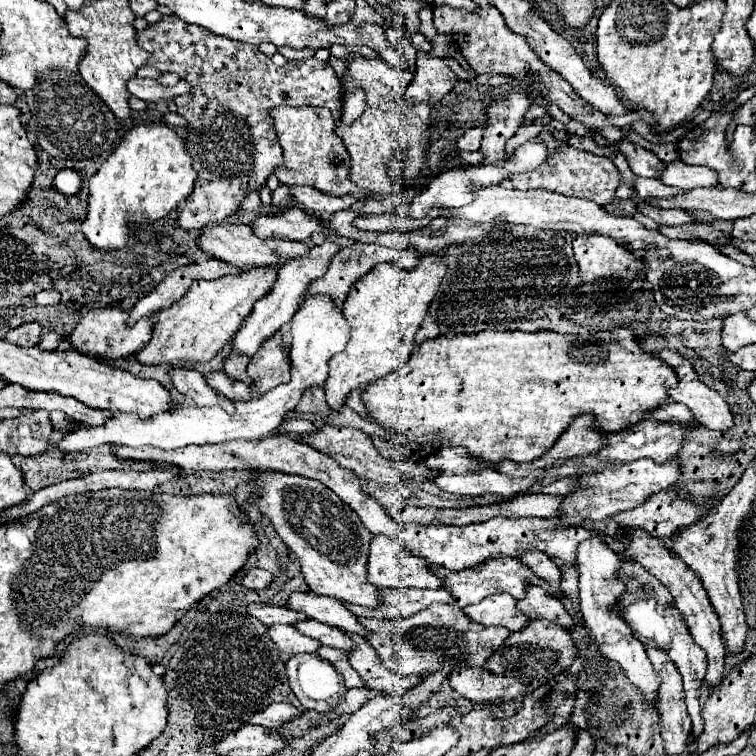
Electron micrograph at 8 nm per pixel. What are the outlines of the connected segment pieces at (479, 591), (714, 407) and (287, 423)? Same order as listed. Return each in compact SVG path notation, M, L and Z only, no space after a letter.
M506 556L506 560L486 560L486 564L478 564L478 568L466 568L462 572L450 572L446 568L436 568L436 566L430 566L430 570L438 572L438 576L444 580L442 588L446 588L450 592L452 604L458 606L458 608L464 608L468 604L476 604L476 602L484 600L486 596L500 594L500 592L508 592L514 598L524 598L524 594L526 594L524 586L526 584L536 584L536 586L544 588L548 594L552 594L552 596L564 596L558 586L552 586L546 580L534 576L530 572L530 568L520 564L518 558L510 558L510 556Z
M658 350L656 352L664 362L668 362L676 374L678 374L678 388L670 390L670 398L674 402L682 402L690 408L690 412L694 414L696 422L710 428L710 430L720 430L726 432L730 428L734 428L734 414L728 406L728 402L712 388L708 388L696 374L694 366L684 360L682 356L678 356L672 350Z
M286 418L282 422L282 426L278 428L280 434L286 434L286 432L294 432L294 436L298 436L298 432L316 432L316 424L312 424L310 420L306 418Z

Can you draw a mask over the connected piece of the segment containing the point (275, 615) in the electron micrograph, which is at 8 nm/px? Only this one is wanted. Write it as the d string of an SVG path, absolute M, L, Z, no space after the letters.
M248 604L246 610L250 612L250 616L258 618L266 626L272 626L272 624L294 624L294 622L306 618L302 612L294 612L290 608L270 606L270 604Z

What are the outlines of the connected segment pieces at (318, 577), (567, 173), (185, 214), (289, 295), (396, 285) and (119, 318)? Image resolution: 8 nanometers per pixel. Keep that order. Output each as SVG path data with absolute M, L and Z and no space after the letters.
M260 474L254 480L248 480L248 484L254 488L248 502L270 520L282 542L298 558L306 584L314 594L340 598L368 608L378 606L378 588L366 580L372 534L362 526L358 514L354 514L350 506L322 482L294 474Z
M544 128L538 134L538 138L546 140L546 148L548 148L546 162L542 166L538 166L536 170L532 170L532 172L522 172L518 176L512 176L510 182L512 182L514 188L518 188L518 190L546 188L546 190L552 190L552 192L558 192L558 194L564 194L564 196L576 196L576 198L592 200L600 206L614 200L614 192L622 182L622 174L610 158L596 156L592 152L574 148L568 142L564 144L562 140L556 140L548 128Z
M170 14L164 16L162 22L150 26L144 32L138 32L138 44L150 54L148 64L166 70L176 72L180 78L188 78L192 82L192 94L180 96L174 100L178 108L178 116L186 120L186 138L184 146L190 152L190 158L194 162L194 170L198 174L194 182L192 196L184 202L184 208L178 216L178 224L182 230L192 234L202 234L202 228L218 224L232 214L236 214L242 206L242 200L248 196L250 190L258 192L270 174L276 172L284 164L282 148L278 144L276 132L274 132L274 120L270 120L270 110L276 106L324 106L332 110L334 116L342 110L340 100L340 80L330 68L328 62L322 62L318 58L311 57L304 60L290 60L286 66L276 66L270 56L262 54L256 46L242 44L242 42L218 42L218 48L210 44L210 40L226 40L224 36L218 36L214 32L206 32L206 28L198 28L194 24L186 24L184 20L178 20L178 16Z
M324 242L322 246L314 246L314 248L308 252L306 258L286 262L286 264L278 270L278 278L276 278L272 290L268 292L268 296L260 298L260 300L254 304L252 314L244 320L242 328L234 334L232 344L230 344L232 352L238 352L238 354L242 354L242 356L252 358L254 352L258 352L260 344L262 344L268 336L272 336L276 330L280 330L284 324L288 324L288 322L292 320L292 316L296 314L296 310L298 310L300 298L302 298L302 294L304 294L308 282L312 282L314 278L320 278L320 276L326 272L326 268L328 268L328 264L330 264L330 258L332 258L336 252L338 252L338 246L336 246L336 244Z
M424 256L414 270L402 270L400 266L394 266L394 262L378 264L370 274L362 276L362 280L354 284L350 296L342 304L342 314L350 326L350 340L346 348L328 362L330 376L324 384L324 394L330 408L338 412L352 390L366 388L374 380L380 380L406 364L414 350L414 336L444 274L446 264L442 260Z
M118 306L112 308L96 308L90 310L80 324L74 328L74 332L70 334L68 342L70 342L70 350L80 352L84 356L94 356L94 358L104 358L104 360L120 360L120 358L128 358L136 352L142 350L142 346L150 340L152 336L152 322L150 316L138 320L134 326L126 326L126 316L128 310L120 310Z

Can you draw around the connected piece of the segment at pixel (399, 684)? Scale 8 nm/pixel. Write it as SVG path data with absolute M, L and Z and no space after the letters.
M350 636L350 638L356 642L356 646L354 646L354 652L348 652L348 660L352 668L358 670L358 674L364 678L366 688L378 690L384 694L404 694L422 680L422 676L418 674L404 676L384 668L376 650L370 644L366 644L364 638L360 636Z

